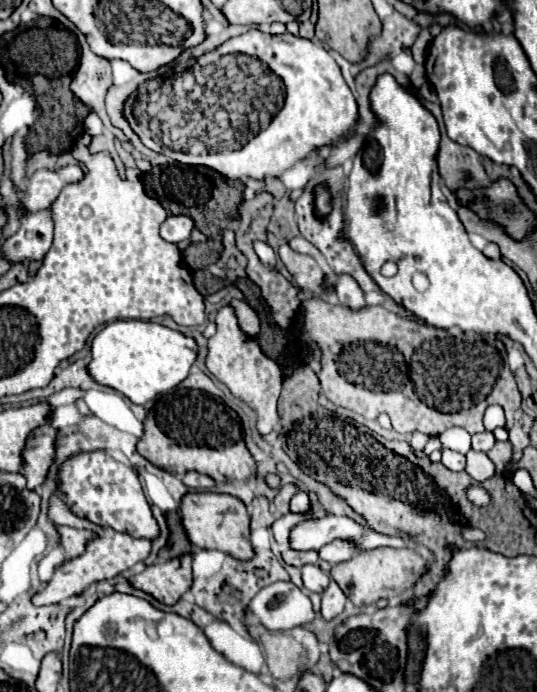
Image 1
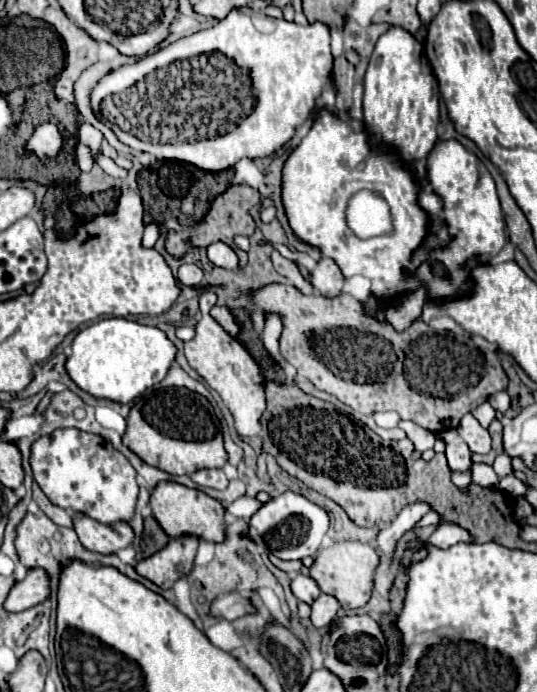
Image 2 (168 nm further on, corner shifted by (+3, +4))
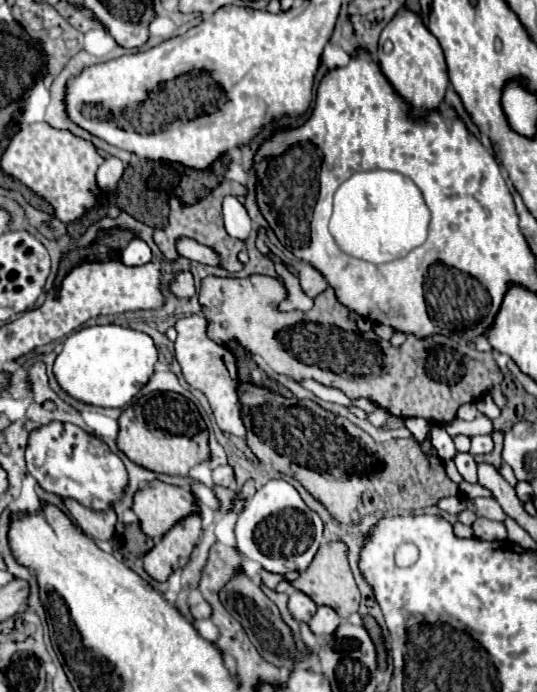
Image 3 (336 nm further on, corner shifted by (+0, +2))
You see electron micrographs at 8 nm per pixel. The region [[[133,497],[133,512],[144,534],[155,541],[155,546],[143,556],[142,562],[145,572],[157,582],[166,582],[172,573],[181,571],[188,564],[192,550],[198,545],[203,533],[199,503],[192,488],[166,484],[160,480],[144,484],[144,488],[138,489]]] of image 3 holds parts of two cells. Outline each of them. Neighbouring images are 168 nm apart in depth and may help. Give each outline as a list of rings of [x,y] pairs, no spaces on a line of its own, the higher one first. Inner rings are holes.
[[[160,480],[144,484],[144,488],[138,489],[133,497],[133,512],[136,514],[137,520],[144,534],[152,538],[155,543],[162,540],[162,537],[171,530],[177,522],[183,521],[184,518],[192,517],[194,514],[201,514],[201,503],[199,503],[192,488],[174,486],[166,484]]]
[[[199,514],[184,518],[162,537],[154,548],[143,556],[145,572],[157,582],[166,582],[172,573],[181,571],[188,564],[192,550],[203,533]]]

